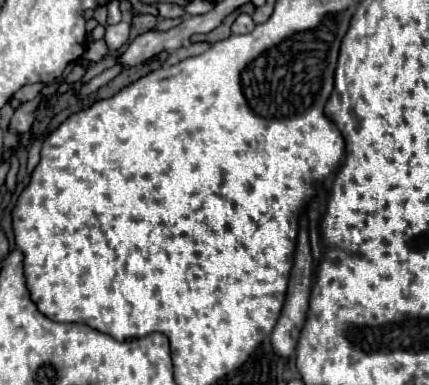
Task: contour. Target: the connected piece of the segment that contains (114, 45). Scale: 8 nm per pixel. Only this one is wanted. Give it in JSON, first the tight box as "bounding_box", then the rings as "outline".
{"bounding_box":[104,21,130,53],"outline":[[[120,21],[116,25],[108,25],[106,27],[106,37],[104,37],[104,41],[108,45],[108,51],[110,53],[118,51],[122,45],[126,45],[128,37],[130,37],[130,23],[128,21]]]}

